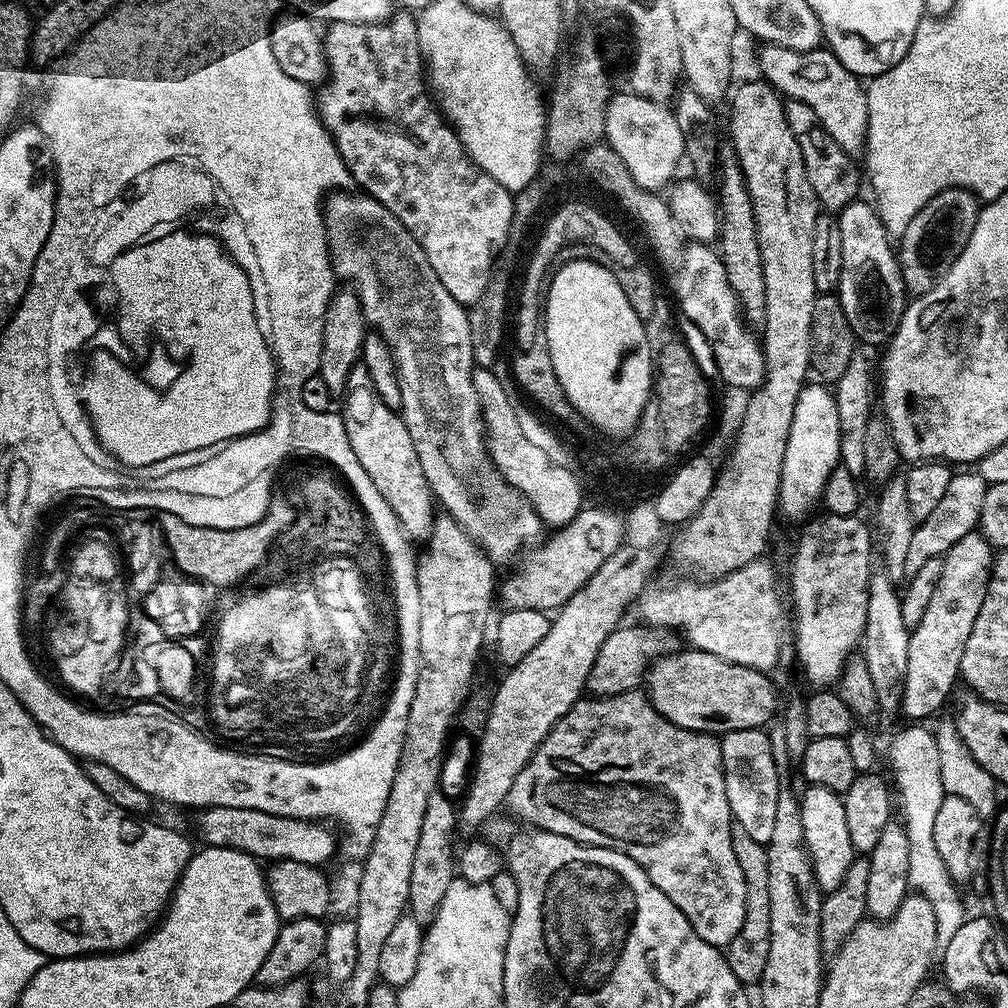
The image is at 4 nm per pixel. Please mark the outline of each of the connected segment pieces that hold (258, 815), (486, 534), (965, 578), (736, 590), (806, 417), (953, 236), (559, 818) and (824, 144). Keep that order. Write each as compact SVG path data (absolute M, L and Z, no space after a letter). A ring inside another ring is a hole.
M242 806L202 808L195 816L196 828L207 847L242 850L260 862L289 860L322 866L338 852L337 833L335 836L328 829L331 827L324 822L286 818L278 814L266 814L266 810L246 810Z
M336 190L323 201L324 225L328 235L328 253L332 255L332 270L341 281L349 280L362 306L364 323L375 330L390 346L390 354L396 363L398 382L402 386L402 407L398 410L414 438L414 450L418 450L418 462L422 462L422 474L430 486L433 497L447 515L468 531L469 536L484 549L489 560L508 560L521 550L541 539L540 531L546 528L534 506L506 482L496 468L486 443L484 414L480 411L480 399L472 381L472 331L465 305L450 298L450 290L442 286L436 268L430 266L424 247L402 226L402 222L386 206L363 191ZM448 502L456 502L456 510L447 510Z
M979 531L966 534L966 538L954 542L952 549L942 557L942 578L938 578L938 586L926 606L926 614L922 614L922 622L918 622L918 626L908 634L910 659L906 662L900 712L908 715L909 721L927 721L927 716L934 715L947 700L949 703L957 687L955 684L960 680L966 638L970 638L974 618L978 618L982 598L986 598L993 563L994 549Z
M761 558L750 562L745 568L739 568L736 572L731 572L725 576L713 579L711 582L700 582L704 584L680 584L677 588L660 588L657 592L653 590L645 591L644 595L638 601L640 616L645 625L651 626L656 630L681 630L684 628L684 636L689 640L687 642L693 649L698 651L709 651L710 654L716 654L726 662L738 663L740 666L756 668L760 672L767 673L770 668L777 667L780 664L780 650L785 643L784 639L784 608L780 605L780 592L776 589L776 572L772 569L772 564L768 558Z
M812 383L804 386L796 400L777 500L779 513L799 522L815 511L813 508L823 499L825 484L840 461L841 432L836 397L823 383Z
M947 188L942 190L906 226L904 235L898 240L898 259L900 273L904 279L905 289L913 297L926 294L954 266L958 254L970 242L970 234L980 217L982 204L975 192L968 188Z
M633 690L631 692L619 692L613 696L592 696L591 698L581 698L570 711L563 716L558 723L550 730L550 734L538 746L536 753L530 758L530 762L526 762L526 766L522 770L522 774L518 774L518 778L514 778L514 786L510 786L510 794L506 801L507 807L512 807L511 815L517 821L523 822L525 825L538 828L542 832L550 834L562 834L566 838L570 838L579 844L589 844L595 848L609 848L610 850L618 850L622 854L626 854L630 858L634 858L634 862L638 862L638 866L642 866L642 870L646 870L646 874L650 878L650 882L654 882L654 886L658 886L658 890L662 890L662 894L666 894L666 898L670 898L670 902L674 902L674 906L678 906L678 910L682 910L682 914L686 914L686 918L690 922L690 926L694 926L694 930L698 934L698 938L702 938L706 942L710 942L721 950L727 949L728 944L734 938L734 934L738 934L738 930L742 930L742 918L746 918L746 878L742 874L742 866L738 866L738 858L734 858L734 846L732 845L732 811L730 810L730 802L726 798L726 778L724 777L724 767L722 766L722 750L720 749L720 740L715 735L707 732L695 732L692 729L683 729L682 726L675 725L674 722L668 721L666 717L658 712L653 706L652 701L643 691Z
M785 99L784 113L786 122L802 150L806 178L810 178L810 186L814 190L816 199L820 202L821 209L832 214L839 213L841 208L861 195L860 176L862 180L862 172L861 169L860 172L856 169L857 161L844 152L842 146L838 146L838 142L834 142L834 138L830 138L826 129L816 126L820 122L818 114L814 114L814 110L810 110L810 106L806 106L806 102Z

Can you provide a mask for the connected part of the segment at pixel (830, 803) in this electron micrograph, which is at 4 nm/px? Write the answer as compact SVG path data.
M817 784L809 786L800 797L802 830L806 834L808 856L812 860L816 885L824 894L833 892L842 878L846 878L846 870L850 870L854 859L843 804L841 793Z

